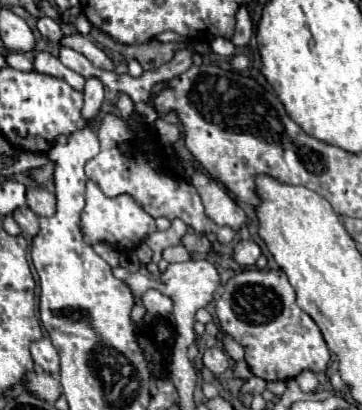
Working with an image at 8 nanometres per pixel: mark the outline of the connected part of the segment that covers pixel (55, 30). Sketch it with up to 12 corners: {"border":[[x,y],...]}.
{"border":[[50,17],[38,19],[38,31],[54,43],[64,37]]}

